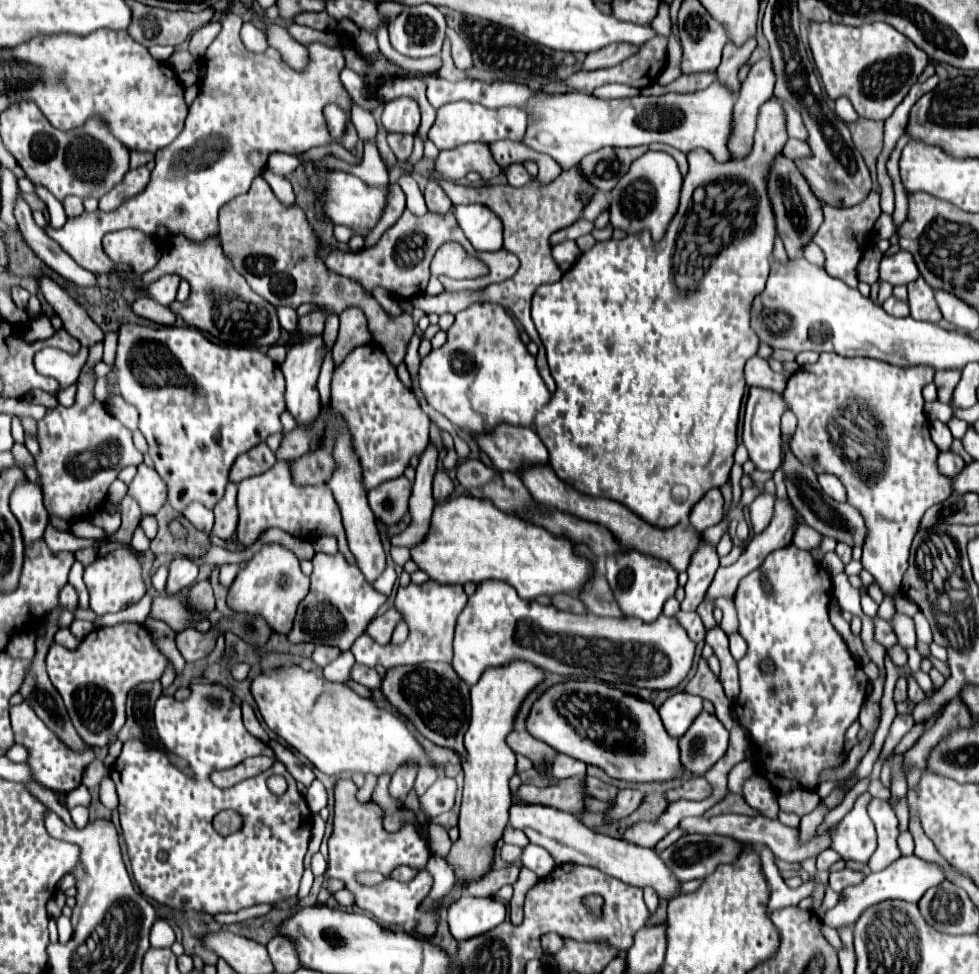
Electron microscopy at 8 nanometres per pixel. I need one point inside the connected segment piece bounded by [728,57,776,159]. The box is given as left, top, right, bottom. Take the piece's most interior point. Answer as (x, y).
(759, 84)

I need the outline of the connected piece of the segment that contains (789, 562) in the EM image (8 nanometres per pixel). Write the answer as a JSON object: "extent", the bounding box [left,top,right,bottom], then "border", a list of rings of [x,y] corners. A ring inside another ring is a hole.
{"extent":[734,545,868,793],"border":[[[788,545],[788,547],[784,547],[784,549],[772,551],[772,555],[768,555],[768,557],[764,559],[764,563],[762,563],[756,571],[748,573],[748,575],[740,581],[738,591],[736,591],[736,595],[734,595],[734,605],[736,605],[736,613],[738,613],[738,623],[740,623],[740,625],[738,625],[738,633],[740,633],[740,635],[746,639],[746,643],[748,643],[748,653],[746,653],[746,657],[744,657],[742,661],[738,661],[738,669],[740,669],[740,695],[738,695],[738,705],[740,705],[742,709],[734,709],[734,715],[736,715],[738,723],[748,729],[748,733],[752,735],[752,741],[754,741],[756,749],[762,753],[762,771],[760,771],[760,773],[770,781],[770,785],[772,785],[772,789],[774,789],[776,793],[784,793],[784,791],[792,791],[792,789],[812,789],[812,787],[816,785],[816,779],[818,779],[818,775],[820,775],[822,769],[842,765],[842,761],[844,761],[844,759],[842,759],[844,733],[846,733],[846,729],[858,719],[860,707],[862,707],[862,703],[864,703],[864,699],[866,699],[868,677],[866,677],[864,671],[862,671],[862,679],[860,679],[860,665],[856,663],[856,659],[854,659],[852,653],[848,651],[848,647],[846,647],[842,635],[834,629],[834,625],[830,623],[830,617],[828,617],[830,591],[832,591],[832,583],[830,583],[828,571],[826,571],[822,565],[814,563],[814,559],[812,559],[812,555],[810,555],[808,551],[802,551],[802,549],[794,547],[794,545]],[[762,577],[766,577],[766,581],[770,583],[770,591],[764,587]],[[766,657],[770,657],[770,659],[774,661],[774,665],[776,665],[776,671],[774,671],[774,673],[762,673],[762,671],[760,671],[758,665],[760,665],[760,661],[766,659]]]}

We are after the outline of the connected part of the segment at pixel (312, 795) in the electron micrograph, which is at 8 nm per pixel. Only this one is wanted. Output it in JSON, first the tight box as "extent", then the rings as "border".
{"extent":[306,779,328,813],"border":[[[314,779],[314,783],[308,787],[308,793],[306,793],[306,803],[310,807],[312,813],[318,813],[320,809],[324,809],[328,805],[328,799],[326,799],[326,787]]]}

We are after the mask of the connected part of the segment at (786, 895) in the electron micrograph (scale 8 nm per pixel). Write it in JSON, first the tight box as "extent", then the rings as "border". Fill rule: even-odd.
{"extent":[760,847,830,915],"border":[[[760,847],[760,861],[762,861],[762,873],[768,881],[770,887],[770,899],[768,899],[768,915],[772,915],[772,911],[776,909],[784,909],[784,907],[792,907],[798,905],[798,901],[810,897],[818,885],[826,887],[828,885],[828,875],[830,871],[818,871],[814,877],[810,877],[808,881],[804,881],[800,887],[790,889],[784,879],[778,873],[778,867],[774,865],[774,855],[768,847]]]}

